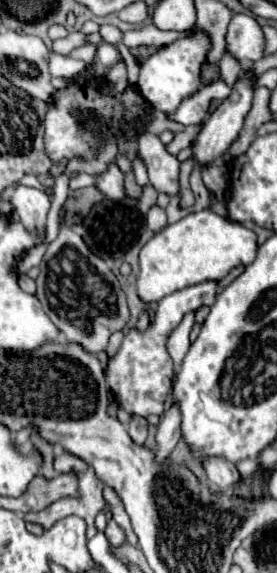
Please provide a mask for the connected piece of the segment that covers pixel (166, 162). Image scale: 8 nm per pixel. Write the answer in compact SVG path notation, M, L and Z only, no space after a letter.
M140 134L138 138L138 156L146 164L150 184L158 192L166 192L168 196L178 194L178 168L180 162L172 156L162 140L156 134Z

